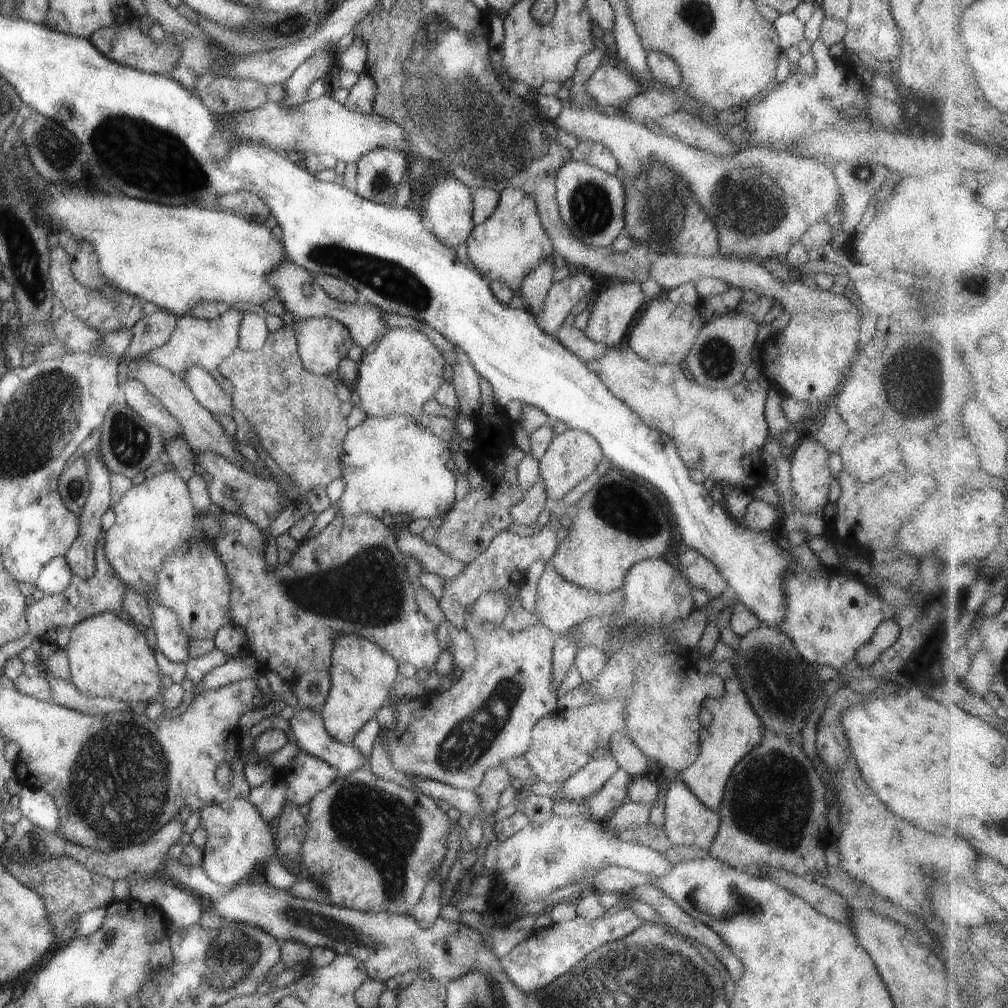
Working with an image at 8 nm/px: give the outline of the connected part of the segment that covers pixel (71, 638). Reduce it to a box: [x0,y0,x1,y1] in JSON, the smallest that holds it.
[63,612,162,704]

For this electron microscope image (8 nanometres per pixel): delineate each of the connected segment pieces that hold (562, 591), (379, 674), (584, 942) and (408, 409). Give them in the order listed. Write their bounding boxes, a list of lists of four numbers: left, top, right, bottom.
[[531,562,623,635],[319,634,397,743],[498,907,643,994],[350,327,453,444]]

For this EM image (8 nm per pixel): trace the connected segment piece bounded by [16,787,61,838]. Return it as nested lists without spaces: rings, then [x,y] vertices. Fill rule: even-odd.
[[[21,787],[18,792],[19,802],[16,806],[21,816],[31,821],[37,828],[49,831],[59,838],[58,812],[52,796],[41,789]]]

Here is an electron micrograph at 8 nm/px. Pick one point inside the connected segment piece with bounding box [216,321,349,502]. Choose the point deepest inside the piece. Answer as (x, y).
(295, 414)

